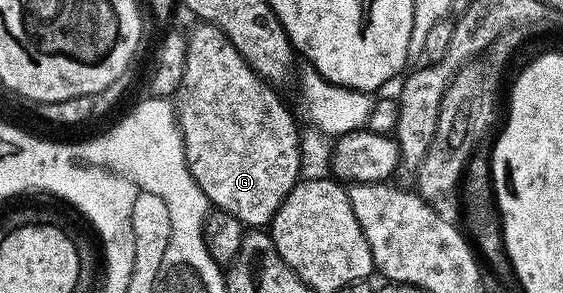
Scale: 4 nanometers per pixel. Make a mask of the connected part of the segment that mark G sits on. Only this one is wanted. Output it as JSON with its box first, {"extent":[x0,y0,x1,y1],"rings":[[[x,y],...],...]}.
{"extent":[176,22,303,228],"rings":[[[199,22],[194,26],[198,27],[192,28],[186,35],[184,81],[180,85],[180,89],[176,96],[176,114],[178,117],[178,127],[182,130],[184,149],[186,150],[186,164],[198,188],[204,192],[207,200],[209,200],[217,210],[228,213],[232,217],[236,217],[236,221],[240,221],[243,228],[265,228],[274,220],[274,214],[280,209],[284,197],[288,197],[288,193],[300,182],[300,176],[303,174],[303,172],[301,173],[302,151],[298,148],[298,123],[294,120],[293,113],[286,108],[285,101],[278,96],[281,94],[279,94],[275,88],[271,87],[270,84],[265,83],[262,78],[250,68],[248,61],[244,61],[244,57],[240,57],[240,53],[236,53],[236,45],[232,45],[232,41],[228,41],[228,37],[221,29],[213,27],[210,23],[203,22]]]}

